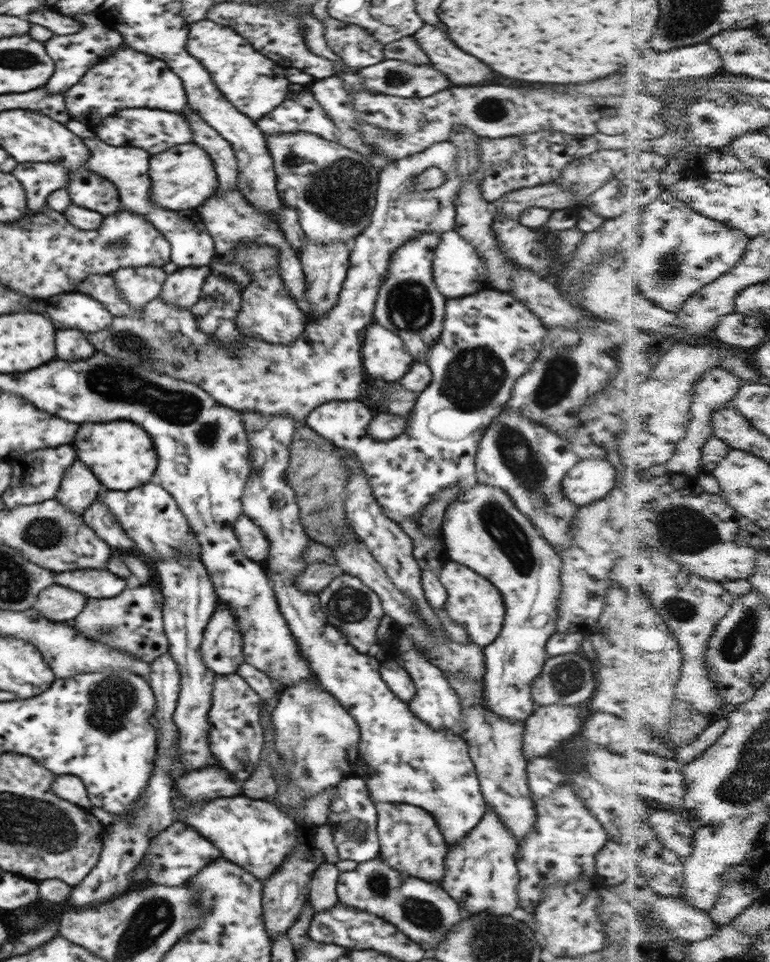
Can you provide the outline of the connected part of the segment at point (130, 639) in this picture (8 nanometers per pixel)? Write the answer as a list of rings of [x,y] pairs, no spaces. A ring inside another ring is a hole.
[[[141,584],[136,588],[126,588],[110,598],[89,599],[84,610],[68,623],[73,623],[77,632],[89,636],[94,642],[129,652],[136,658],[151,663],[169,650],[169,640],[163,627],[163,600],[160,589],[152,584]]]

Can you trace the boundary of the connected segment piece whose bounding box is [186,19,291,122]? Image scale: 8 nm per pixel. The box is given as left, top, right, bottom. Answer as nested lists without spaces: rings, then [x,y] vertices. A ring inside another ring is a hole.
[[[205,19],[190,23],[186,44],[190,56],[202,62],[222,96],[252,121],[260,120],[288,97],[288,85],[291,83],[284,75],[285,68],[254,50],[254,46],[232,28]]]

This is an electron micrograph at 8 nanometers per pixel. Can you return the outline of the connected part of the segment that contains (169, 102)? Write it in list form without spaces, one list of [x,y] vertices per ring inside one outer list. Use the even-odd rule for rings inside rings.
[[[122,46],[90,68],[78,84],[65,92],[65,105],[74,120],[86,120],[88,126],[96,128],[120,108],[168,108],[168,112],[178,112],[186,106],[186,92],[180,86],[180,78],[162,60]]]

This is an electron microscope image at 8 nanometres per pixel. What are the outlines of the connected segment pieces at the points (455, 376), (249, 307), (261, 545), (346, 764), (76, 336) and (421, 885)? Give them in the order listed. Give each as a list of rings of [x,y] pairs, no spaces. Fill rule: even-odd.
[[[486,288],[472,296],[447,299],[445,317],[439,339],[421,356],[421,362],[431,368],[433,379],[421,392],[409,413],[405,431],[392,440],[374,440],[367,433],[374,411],[361,401],[343,400],[321,404],[305,418],[305,424],[336,448],[354,453],[362,463],[366,480],[382,514],[400,524],[405,518],[419,516],[426,506],[432,504],[438,492],[458,486],[456,499],[477,484],[475,456],[487,426],[500,414],[511,399],[517,378],[534,364],[542,350],[543,340],[549,334],[548,327],[521,301],[513,296]]]
[[[239,242],[233,251],[238,266],[242,266],[251,275],[251,281],[242,293],[241,307],[236,319],[238,328],[244,336],[262,340],[270,344],[288,345],[298,340],[305,331],[308,316],[295,303],[288,289],[284,286],[278,271],[279,250],[259,242]]]
[[[243,515],[235,522],[233,530],[246,558],[257,563],[265,560],[270,550],[270,543],[262,528]]]
[[[303,680],[294,686],[285,686],[280,692],[276,706],[270,712],[272,731],[274,733],[274,749],[278,755],[282,755],[287,768],[289,768],[289,780],[297,784],[302,794],[308,797],[328,790],[336,786],[344,777],[354,773],[355,764],[358,761],[358,743],[360,731],[355,718],[323,687],[316,682]]]
[[[58,330],[56,332],[56,358],[60,360],[86,360],[95,351],[94,345],[81,330]]]
[[[379,856],[358,863],[354,870],[341,872],[336,892],[340,902],[366,911],[401,930],[410,940],[432,946],[442,942],[461,921],[459,904],[440,886],[388,866]]]

